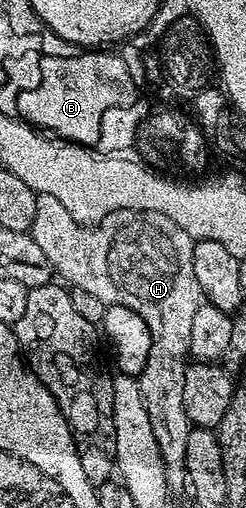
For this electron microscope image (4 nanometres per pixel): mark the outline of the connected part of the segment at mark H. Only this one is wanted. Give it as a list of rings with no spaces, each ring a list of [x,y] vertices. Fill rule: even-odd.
[[[49,195],[36,197],[36,212],[30,234],[34,241],[38,241],[42,253],[46,253],[46,261],[50,261],[53,272],[65,284],[71,285],[77,291],[94,293],[94,297],[98,297],[98,301],[102,301],[105,305],[126,305],[126,309],[138,313],[138,317],[146,321],[146,329],[150,329],[152,344],[150,357],[138,377],[142,397],[146,401],[146,413],[150,417],[150,429],[154,433],[154,441],[158,441],[158,449],[162,453],[168,486],[172,489],[182,485],[184,487],[187,480],[187,471],[184,468],[186,443],[193,426],[186,417],[182,389],[184,369],[190,362],[188,353],[190,328],[194,322],[194,313],[202,302],[198,277],[194,277],[192,256],[194,241],[182,229],[178,229],[178,225],[174,225],[170,217],[153,211],[122,209],[110,213],[101,223],[85,225],[74,221],[74,217],[70,217],[70,212],[55,197]]]

